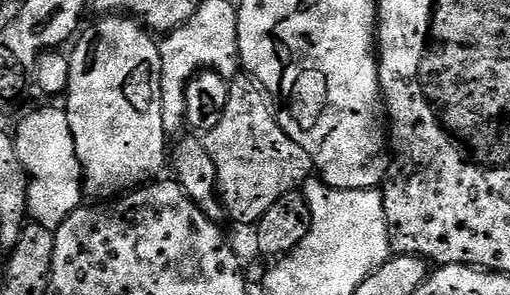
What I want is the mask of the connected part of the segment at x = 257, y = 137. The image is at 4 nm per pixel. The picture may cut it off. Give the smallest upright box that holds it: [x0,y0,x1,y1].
[204,74,314,225]

